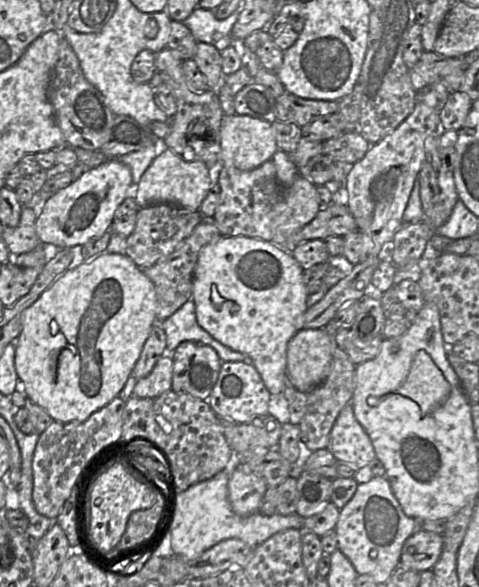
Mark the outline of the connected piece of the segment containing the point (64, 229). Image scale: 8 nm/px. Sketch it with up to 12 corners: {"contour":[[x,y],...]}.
{"contour":[[117,159],[46,200],[43,244],[84,245],[109,231],[132,185]]}

